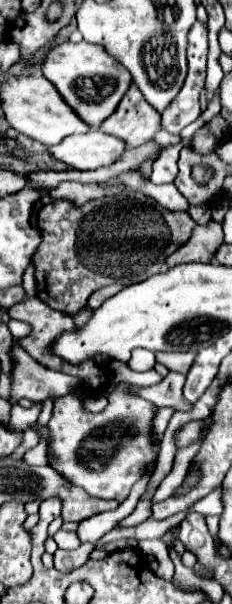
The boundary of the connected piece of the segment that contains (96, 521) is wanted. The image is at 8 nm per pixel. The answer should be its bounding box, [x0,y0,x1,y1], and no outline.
[78,472,152,544]

